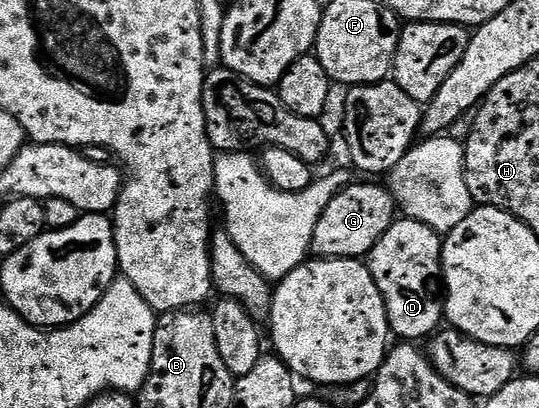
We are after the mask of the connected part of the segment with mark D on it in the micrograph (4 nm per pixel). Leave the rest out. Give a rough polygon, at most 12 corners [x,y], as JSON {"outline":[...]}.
{"outline":[[400,217],[369,265],[399,340],[445,318],[443,244]]}

